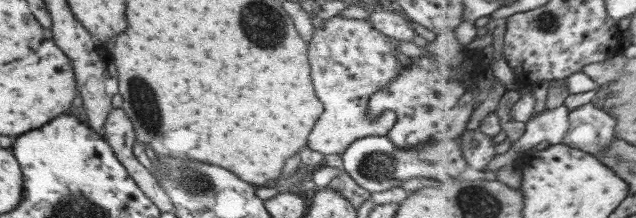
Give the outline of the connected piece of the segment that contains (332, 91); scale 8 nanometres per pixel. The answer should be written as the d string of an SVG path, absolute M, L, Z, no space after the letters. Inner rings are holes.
M333 16L323 28L314 28L313 38L307 42L310 75L315 93L324 105L311 135L309 149L325 155L342 155L357 139L386 136L396 122L395 113L385 111L369 119L370 97L402 72L397 60L397 40L383 35L369 19L345 19Z

